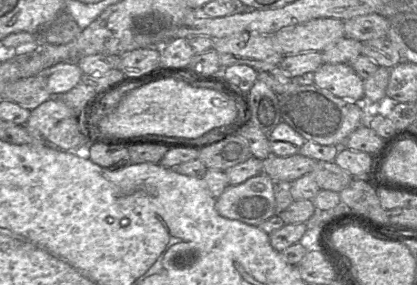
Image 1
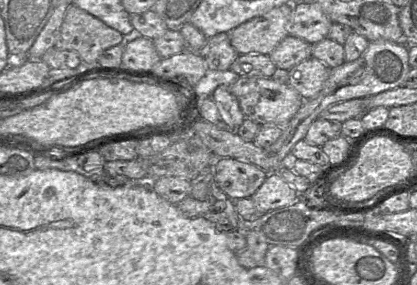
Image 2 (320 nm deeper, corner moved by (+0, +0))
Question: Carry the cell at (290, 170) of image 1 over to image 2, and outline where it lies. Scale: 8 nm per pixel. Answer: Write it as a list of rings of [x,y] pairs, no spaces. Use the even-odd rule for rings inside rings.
[[[216,158],[213,169],[217,185],[232,200],[251,197],[268,175],[258,166],[235,158]]]

